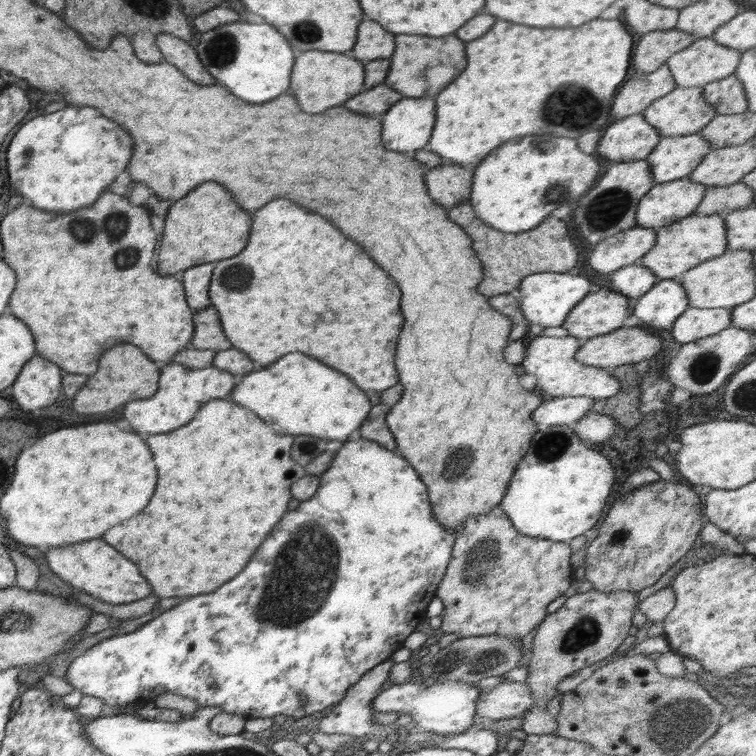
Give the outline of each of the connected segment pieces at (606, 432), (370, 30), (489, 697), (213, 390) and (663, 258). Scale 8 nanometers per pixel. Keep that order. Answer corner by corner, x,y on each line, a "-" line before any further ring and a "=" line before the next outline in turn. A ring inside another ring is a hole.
594,412
573,424
573,427
578,438
589,445
610,440
618,430
617,421
612,416
=
362,22
358,28
358,42
352,50
358,60
378,60
390,58
394,54
394,34
386,32
376,22
=
503,681
490,692
482,692
476,704
476,721
498,721
524,715
536,704
525,682
=
169,362
160,374
160,388
152,398
136,400
124,406
124,418
130,422
130,426
136,432
162,434
162,432
180,428
186,422
190,422
206,402
226,398
236,386
236,380
232,374
214,366
200,368
200,370
186,370
186,368
188,368
186,365
=
692,214
656,231
654,246
638,262
654,272
657,280
680,278
687,270
727,251
726,223
722,215

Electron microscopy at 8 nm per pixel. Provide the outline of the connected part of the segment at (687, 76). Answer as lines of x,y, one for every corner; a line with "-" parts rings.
700,37
665,62
678,87
701,86
734,74
741,52
718,44
712,37

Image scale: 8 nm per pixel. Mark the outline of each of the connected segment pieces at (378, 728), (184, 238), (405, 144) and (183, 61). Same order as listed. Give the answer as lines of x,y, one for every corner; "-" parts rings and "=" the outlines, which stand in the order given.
392,657
386,659
384,662
374,666
370,673
360,678
360,681
356,682
354,686
348,688
347,695
342,698
335,706
335,709
327,714
326,717
319,722
319,730
326,734
352,734
352,736
361,737
369,736
375,739
384,739
390,734
394,734
397,730
400,730
402,726
413,726
412,716
410,714
402,713
392,724
378,724
373,719
375,710
370,707
372,700
383,691
382,684
388,679
390,670
394,666
395,662
=
218,182
196,186
192,194
170,206
162,230
158,272
181,274
193,266
232,258
246,248
250,226
250,214
234,202
234,194
230,194
224,186
220,186
=
404,98
396,102
384,116
382,142
388,150
424,149
434,128
436,100
=
158,34
155,45
160,49
163,60
172,66
176,66
192,82
206,84
206,86
216,83
215,78
208,74
200,62
197,52
186,41
179,40
172,34

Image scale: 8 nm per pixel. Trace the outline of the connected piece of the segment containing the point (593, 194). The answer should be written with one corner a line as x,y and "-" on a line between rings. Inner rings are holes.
646,159
614,164
580,200
580,206
574,210
574,226
584,240
596,245
605,238
634,228
640,199
654,185
656,181
652,177
652,165

